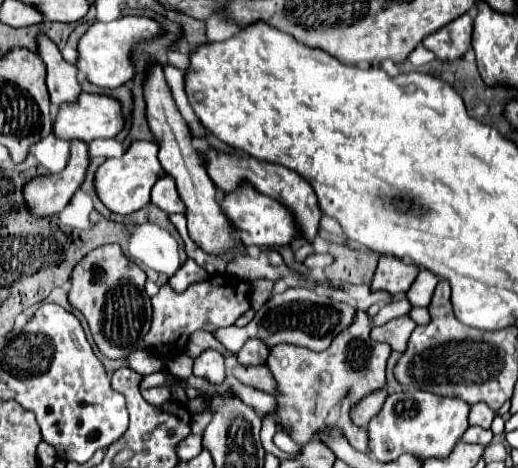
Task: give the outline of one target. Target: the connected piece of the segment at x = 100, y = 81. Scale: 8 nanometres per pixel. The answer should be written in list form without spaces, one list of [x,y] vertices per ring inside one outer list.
[[[122,17],[110,23],[92,23],[92,27],[84,33],[84,37],[78,43],[78,71],[86,73],[86,77],[90,79],[90,83],[98,85],[98,87],[108,87],[108,89],[116,89],[124,83],[128,83],[136,69],[134,69],[134,61],[132,61],[132,53],[134,53],[134,45],[140,41],[150,41],[150,39],[158,39],[164,35],[164,29],[158,21],[150,19],[150,17]]]

